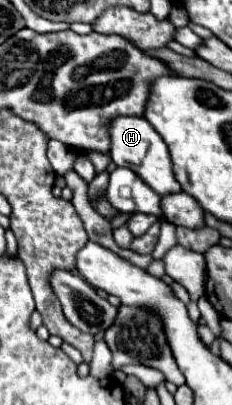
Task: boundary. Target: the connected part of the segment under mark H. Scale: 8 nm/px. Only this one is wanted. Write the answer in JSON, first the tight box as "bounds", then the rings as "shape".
{"bounds":[111,117,181,197],"shape":[[[119,117],[111,123],[111,159],[119,167],[127,167],[129,163],[129,169],[135,171],[161,197],[181,191],[179,181],[173,175],[167,145],[145,117]]]}

